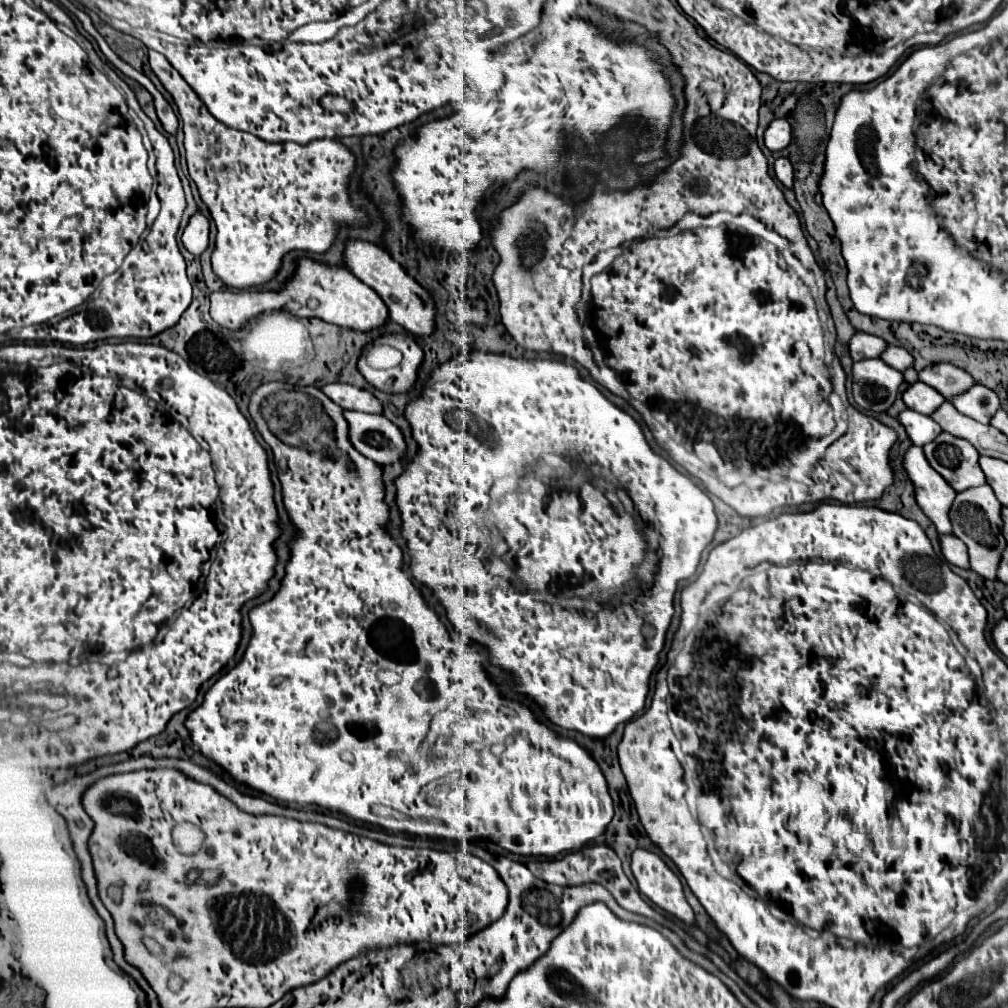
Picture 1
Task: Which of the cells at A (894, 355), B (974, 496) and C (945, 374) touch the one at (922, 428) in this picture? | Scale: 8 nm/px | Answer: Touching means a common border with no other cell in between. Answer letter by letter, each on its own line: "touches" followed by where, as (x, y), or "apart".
A: apart
B: apart
C: apart

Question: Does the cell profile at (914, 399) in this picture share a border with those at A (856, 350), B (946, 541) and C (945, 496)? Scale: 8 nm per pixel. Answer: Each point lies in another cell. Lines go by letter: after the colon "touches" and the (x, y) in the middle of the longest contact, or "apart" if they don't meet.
A: apart
B: apart
C: apart

